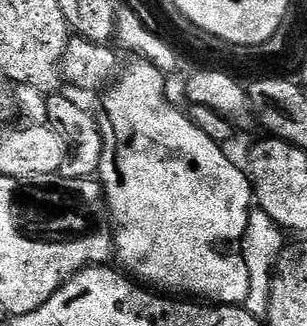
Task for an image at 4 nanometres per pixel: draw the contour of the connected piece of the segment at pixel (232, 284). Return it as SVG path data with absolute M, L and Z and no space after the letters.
M134 62L128 68L128 76L123 76L103 93L104 96L104 120L102 116L102 141L103 144L100 150L100 170L98 173L98 183L104 189L104 200L108 204L108 210L112 214L112 222L114 225L114 256L118 261L120 259L119 267L125 273L131 274L141 285L147 286L149 289L155 290L160 294L171 294L176 298L195 298L200 302L211 302L213 305L230 304L233 306L243 306L246 298L250 294L250 270L246 266L246 258L244 257L244 235L248 232L248 213L254 204L254 197L252 194L252 181L248 178L248 173L243 167L240 168L231 160L230 157L224 153L225 149L221 145L216 144L210 138L206 138L206 134L202 134L202 130L198 130L196 123L192 121L191 115L187 111L183 112L180 108L175 108L174 105L168 101L168 84L165 73L160 72L155 65L147 62Z

